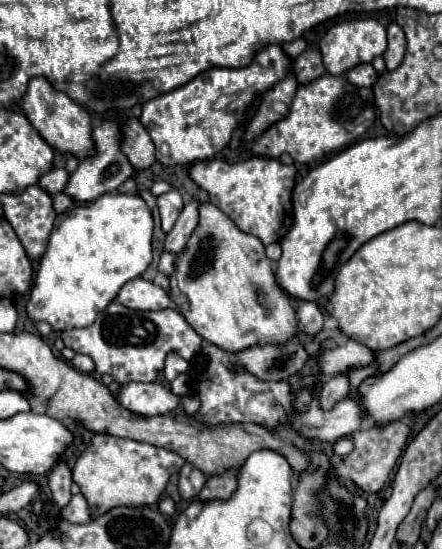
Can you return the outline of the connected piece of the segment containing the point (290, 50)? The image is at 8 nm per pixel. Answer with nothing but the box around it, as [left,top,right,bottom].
[283,38,307,60]

